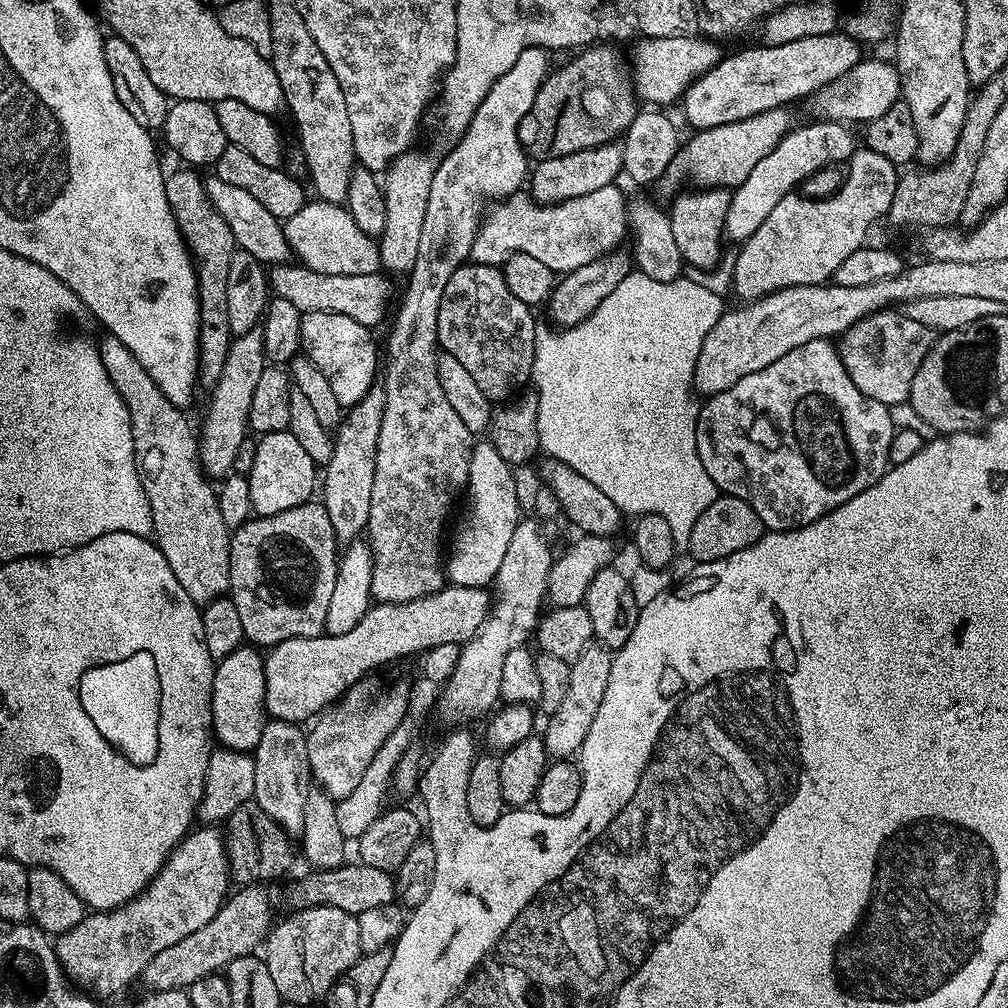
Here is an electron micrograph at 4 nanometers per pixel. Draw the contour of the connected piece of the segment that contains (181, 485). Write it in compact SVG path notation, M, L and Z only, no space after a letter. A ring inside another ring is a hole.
M103 337L98 347L100 357L106 366L106 374L126 402L132 416L134 434L134 454L136 462L158 466L158 478L164 476L160 470L168 468L166 460L172 460L172 492L154 490L146 492L146 502L150 502L152 515L152 536L162 550L174 578L182 585L182 590L190 594L197 606L209 604L212 600L227 597L230 592L230 530L222 522L220 498L215 487L211 488L201 467L198 456L198 436L194 424L187 420L185 409L174 406L162 390L142 370L142 362L134 358L118 338Z

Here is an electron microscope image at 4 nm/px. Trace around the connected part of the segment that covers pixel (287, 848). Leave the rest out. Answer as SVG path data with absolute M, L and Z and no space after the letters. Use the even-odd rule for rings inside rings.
M248 800L238 806L238 810L234 810L234 814L230 814L226 821L224 847L228 850L228 871L231 879L240 886L263 885L268 882L264 880L286 875L292 868L292 844L293 837L282 826L278 826L274 818L266 814L266 810L262 810L262 806L258 806L255 800Z

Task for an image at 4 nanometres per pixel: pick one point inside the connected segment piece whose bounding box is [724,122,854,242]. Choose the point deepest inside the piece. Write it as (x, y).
(801, 153)

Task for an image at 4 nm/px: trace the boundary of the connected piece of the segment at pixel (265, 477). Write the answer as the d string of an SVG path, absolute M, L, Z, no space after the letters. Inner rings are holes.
M292 432L266 433L256 441L254 464L246 479L253 513L257 517L277 516L313 499L312 491L318 488L318 466Z

